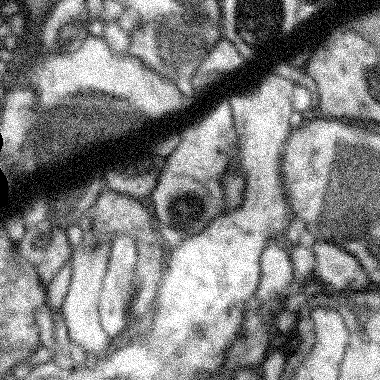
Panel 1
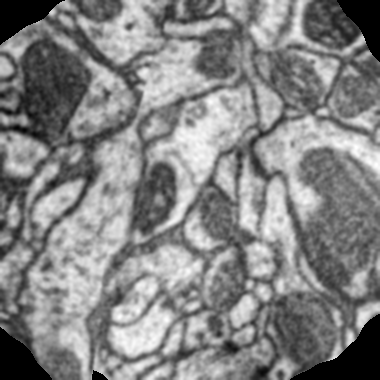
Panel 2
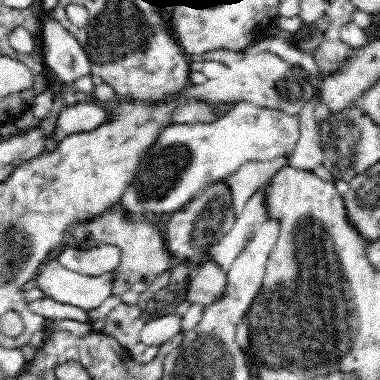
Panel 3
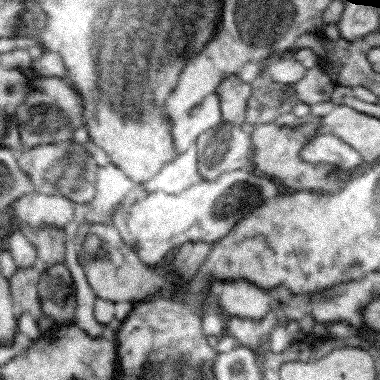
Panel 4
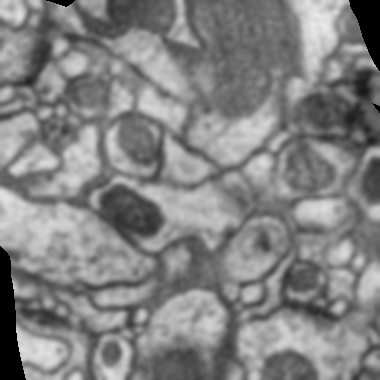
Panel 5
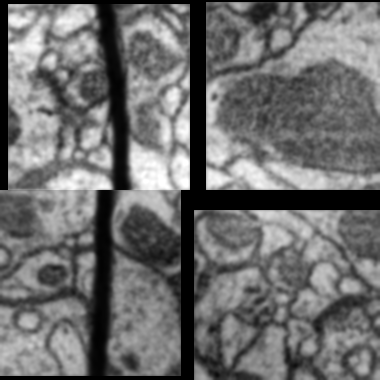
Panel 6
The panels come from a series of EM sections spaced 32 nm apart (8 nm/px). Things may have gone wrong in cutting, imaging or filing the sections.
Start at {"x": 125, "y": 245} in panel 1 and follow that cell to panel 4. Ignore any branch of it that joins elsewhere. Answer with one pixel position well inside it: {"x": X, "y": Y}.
{"x": 328, "y": 147}

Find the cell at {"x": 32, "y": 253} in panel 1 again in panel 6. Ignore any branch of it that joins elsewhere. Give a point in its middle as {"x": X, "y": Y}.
{"x": 308, "y": 305}

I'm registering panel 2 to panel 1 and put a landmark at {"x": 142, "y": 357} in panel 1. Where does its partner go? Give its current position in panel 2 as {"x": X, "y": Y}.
{"x": 77, "y": 336}

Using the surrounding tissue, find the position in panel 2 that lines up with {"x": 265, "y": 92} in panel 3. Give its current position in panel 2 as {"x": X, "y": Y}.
{"x": 195, "y": 77}

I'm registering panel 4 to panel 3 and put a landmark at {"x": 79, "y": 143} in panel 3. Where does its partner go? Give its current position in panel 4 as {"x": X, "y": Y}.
{"x": 258, "y": 273}

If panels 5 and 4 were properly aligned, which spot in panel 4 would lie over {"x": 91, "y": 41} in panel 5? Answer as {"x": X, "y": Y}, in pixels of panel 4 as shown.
{"x": 276, "y": 51}

